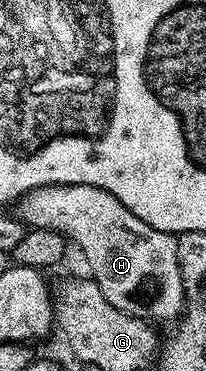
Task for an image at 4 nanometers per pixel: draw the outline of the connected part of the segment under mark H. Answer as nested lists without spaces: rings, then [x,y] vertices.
[[[92,184],[41,186],[17,199],[16,217],[23,227],[32,230],[60,232],[78,245],[86,257],[89,277],[104,292],[112,308],[151,323],[173,323],[186,305],[182,269],[178,263],[178,240],[175,235],[160,232],[132,216],[112,192]]]

